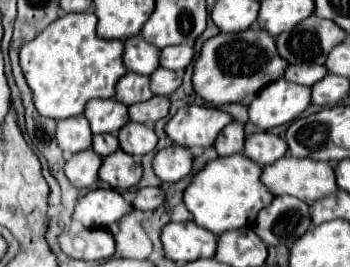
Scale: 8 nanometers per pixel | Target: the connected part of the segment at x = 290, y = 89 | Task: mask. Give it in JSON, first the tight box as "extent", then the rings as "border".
{"extent":[248,78,310,130],"border":[[[284,78],[262,88],[248,106],[250,122],[262,130],[294,122],[310,106],[310,88]]]}

